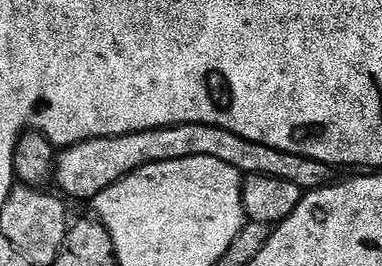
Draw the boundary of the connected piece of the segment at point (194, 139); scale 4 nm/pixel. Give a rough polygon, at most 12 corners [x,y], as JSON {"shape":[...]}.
{"shape":[[192,122],[92,138],[57,156],[55,186],[92,200],[147,164],[211,156],[303,192],[331,167]]}

